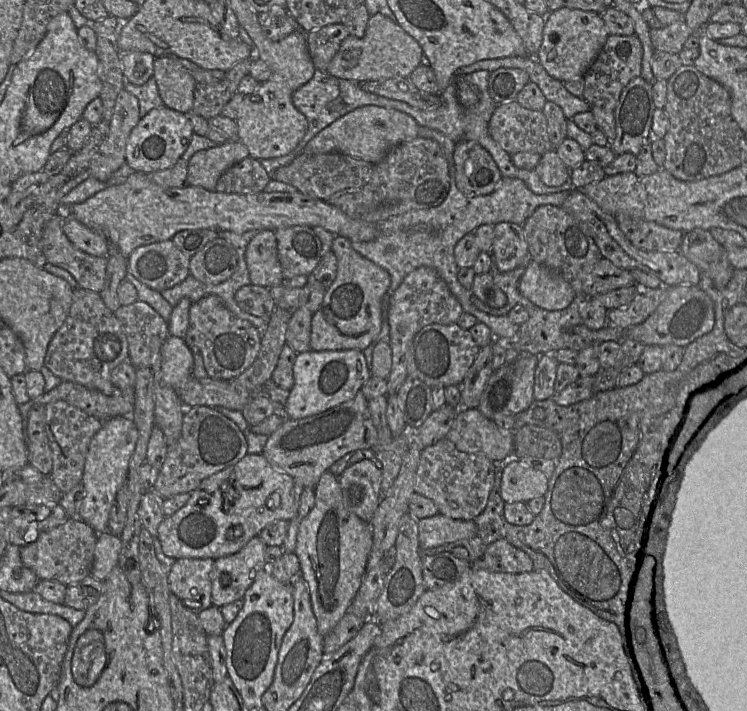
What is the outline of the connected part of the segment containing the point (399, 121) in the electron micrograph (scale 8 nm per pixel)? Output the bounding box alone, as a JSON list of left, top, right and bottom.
[304,105,419,163]

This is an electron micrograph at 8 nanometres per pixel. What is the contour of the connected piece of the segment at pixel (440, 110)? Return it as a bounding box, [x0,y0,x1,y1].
[421,70,575,194]

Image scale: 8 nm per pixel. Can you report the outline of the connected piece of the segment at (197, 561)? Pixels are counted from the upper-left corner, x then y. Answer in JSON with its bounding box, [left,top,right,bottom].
[167,558,213,614]

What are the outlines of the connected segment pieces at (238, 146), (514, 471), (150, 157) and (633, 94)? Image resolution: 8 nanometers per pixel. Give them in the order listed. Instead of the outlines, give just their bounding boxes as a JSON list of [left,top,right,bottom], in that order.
[[187,141,250,191],[500,459,548,503],[126,106,194,173],[610,76,655,156]]

